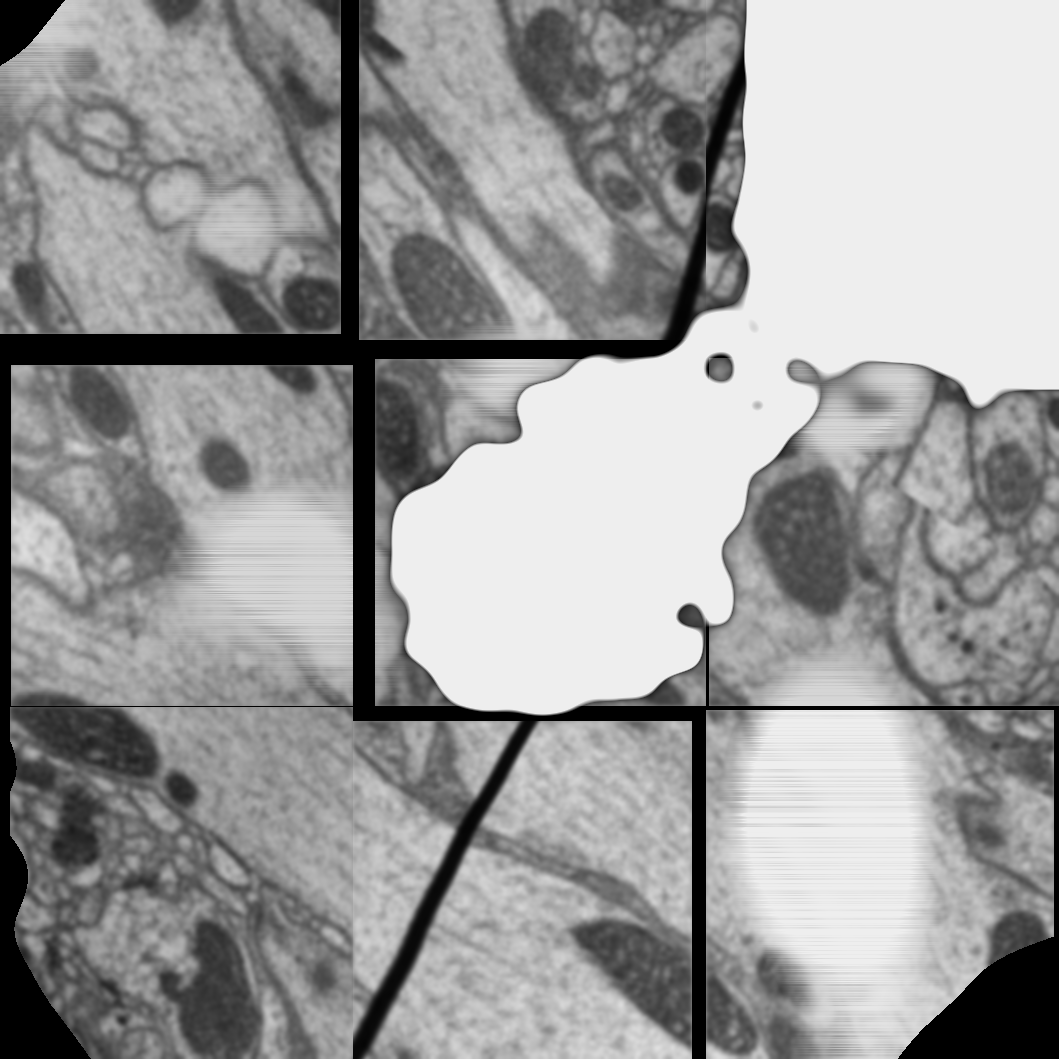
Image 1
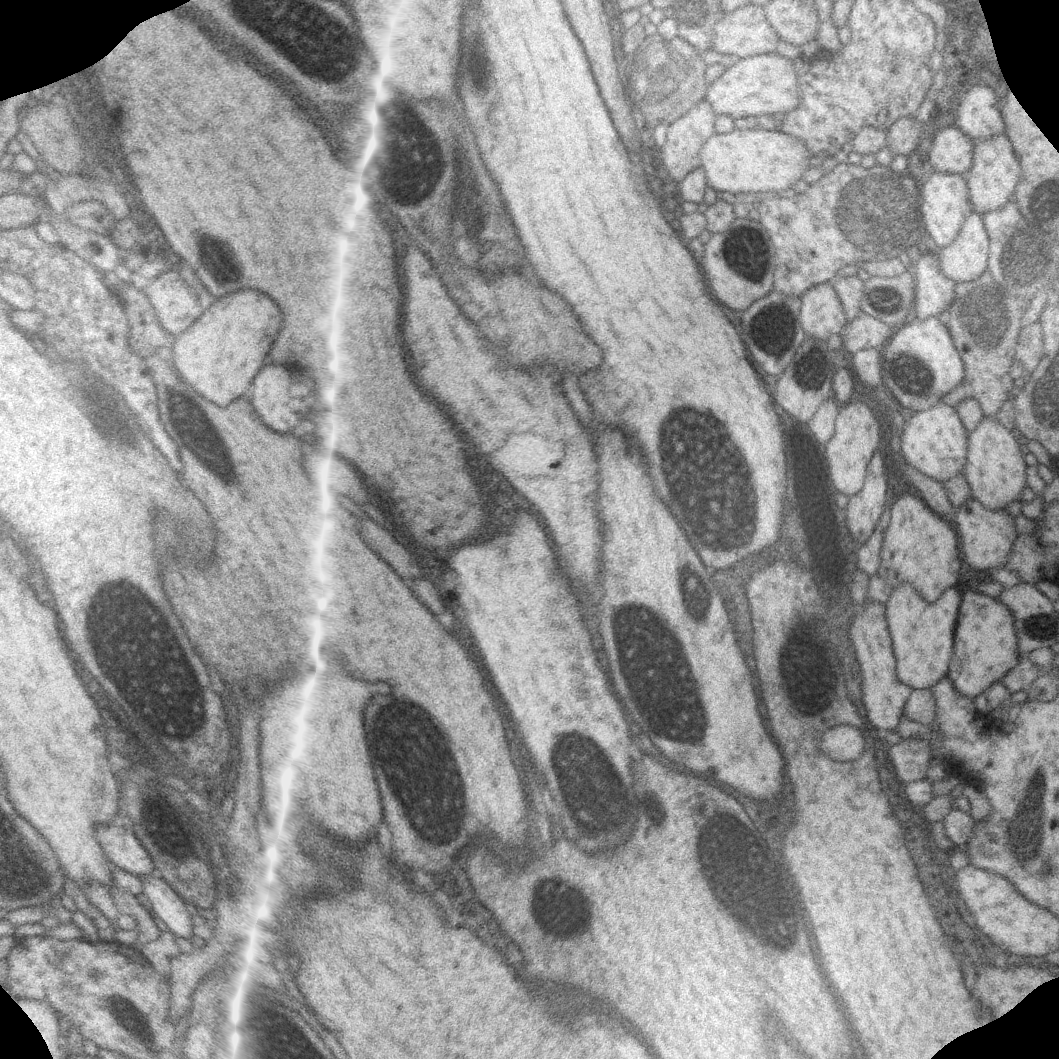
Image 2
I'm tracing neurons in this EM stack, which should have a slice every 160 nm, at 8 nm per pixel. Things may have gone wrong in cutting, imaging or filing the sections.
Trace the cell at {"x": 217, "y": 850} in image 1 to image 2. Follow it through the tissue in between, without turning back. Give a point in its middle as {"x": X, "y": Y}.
{"x": 169, "y": 906}

